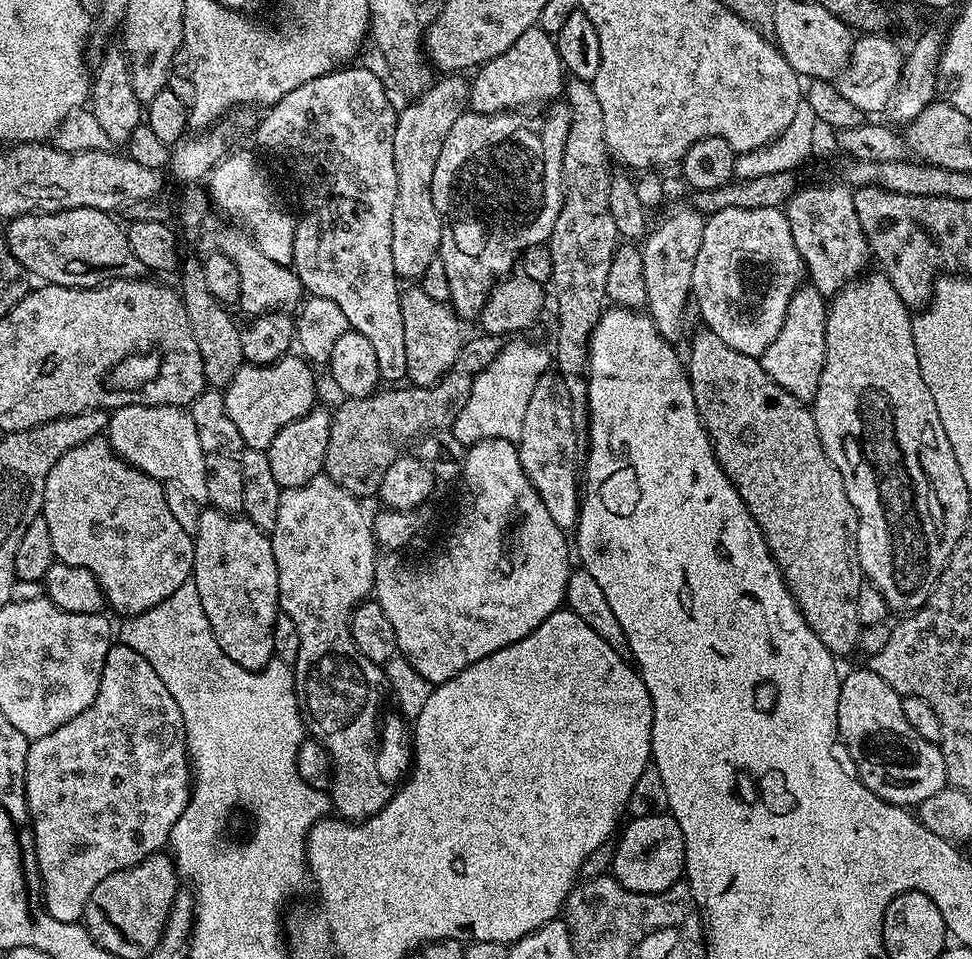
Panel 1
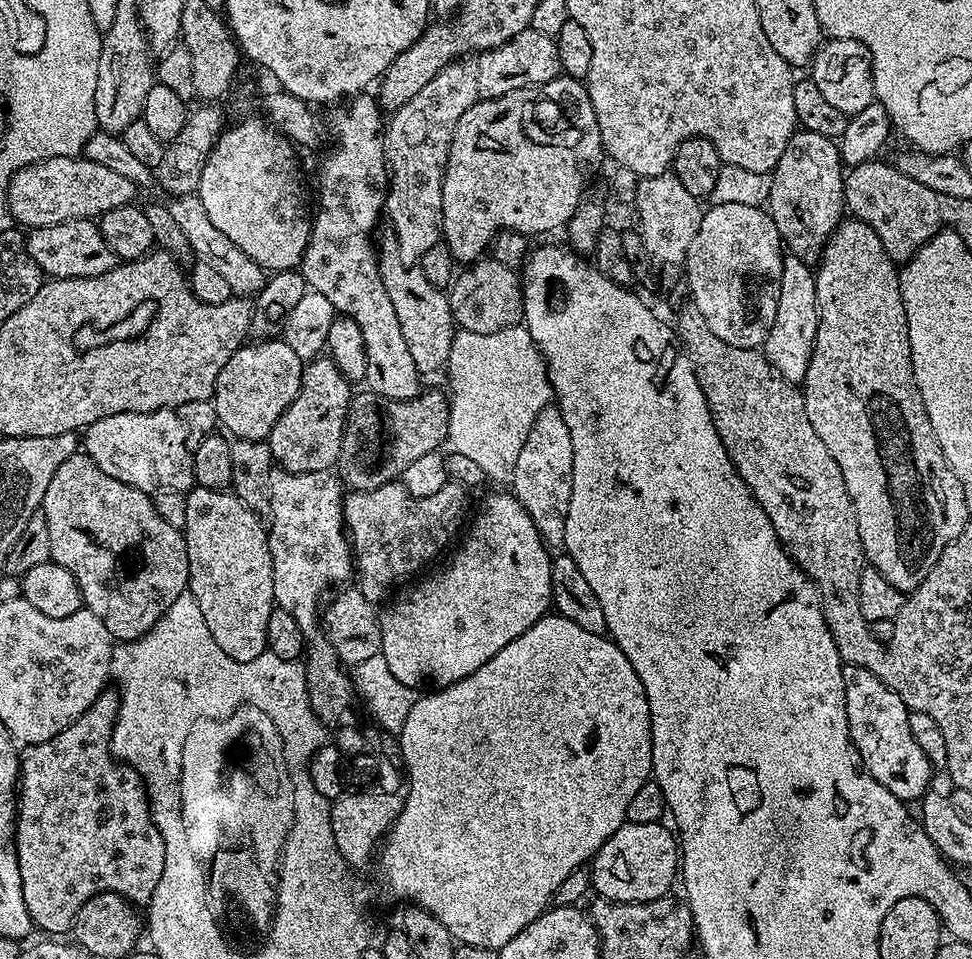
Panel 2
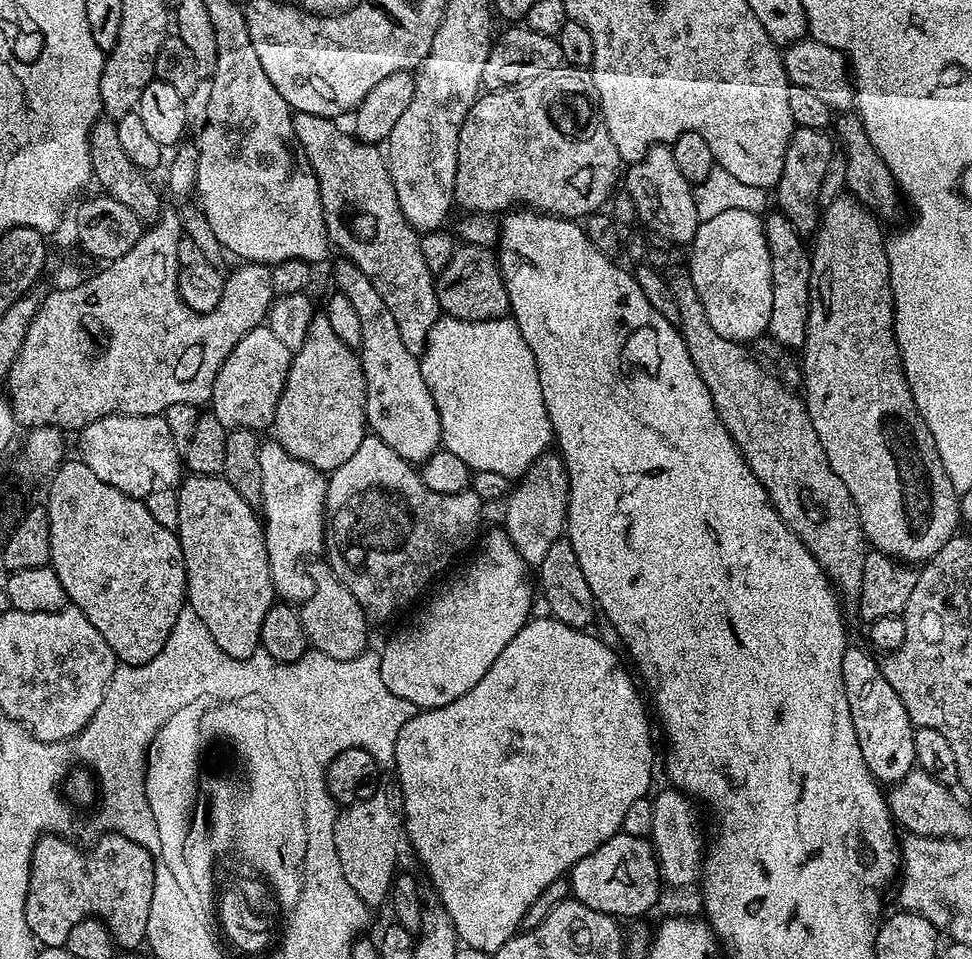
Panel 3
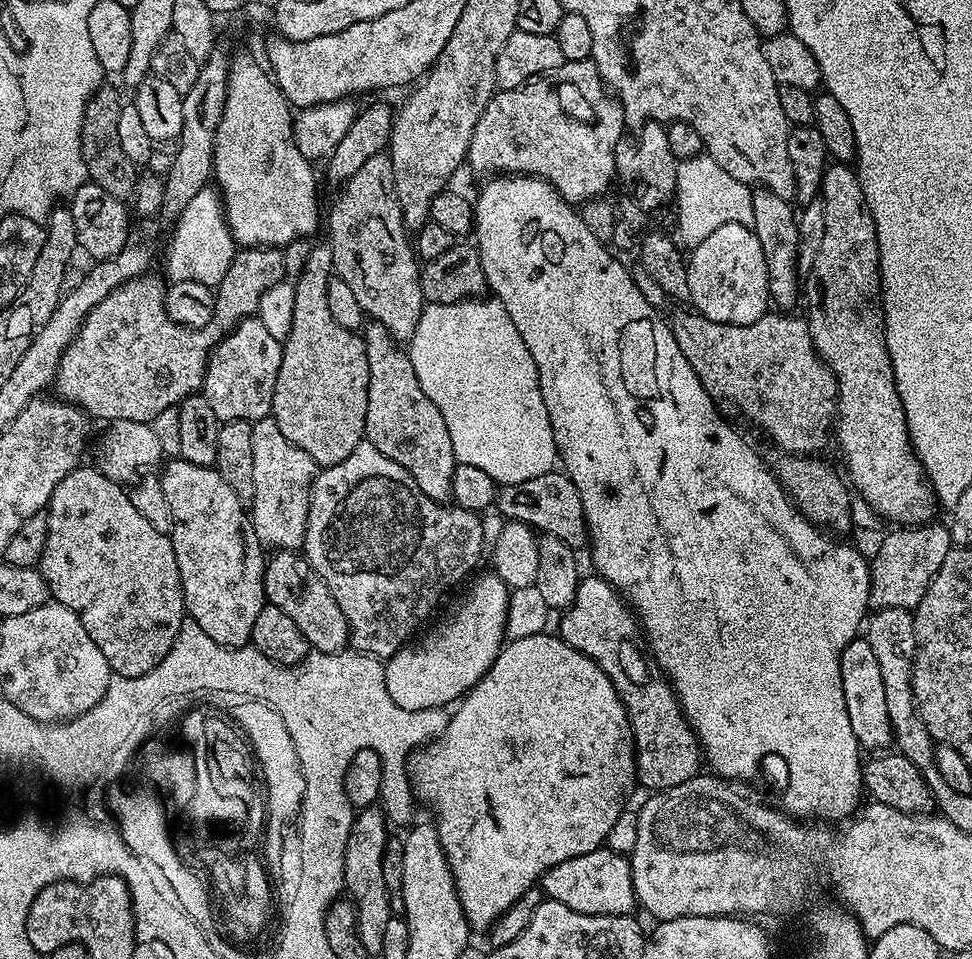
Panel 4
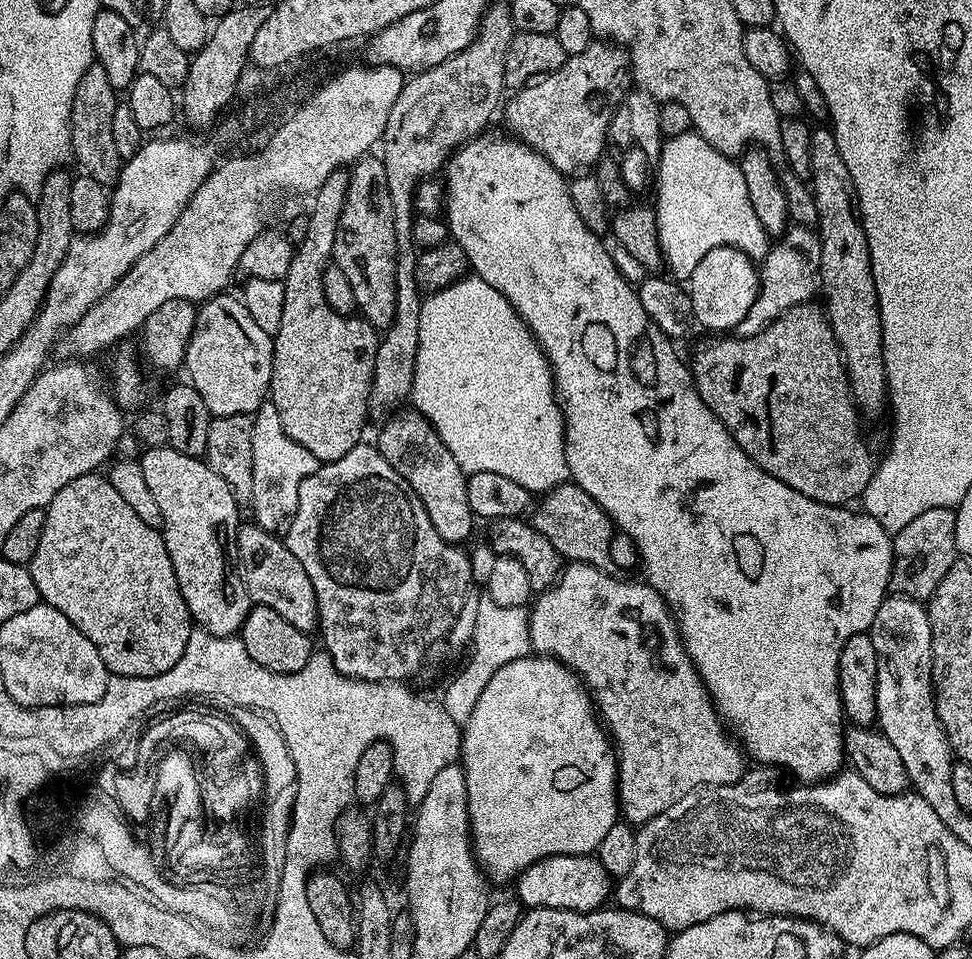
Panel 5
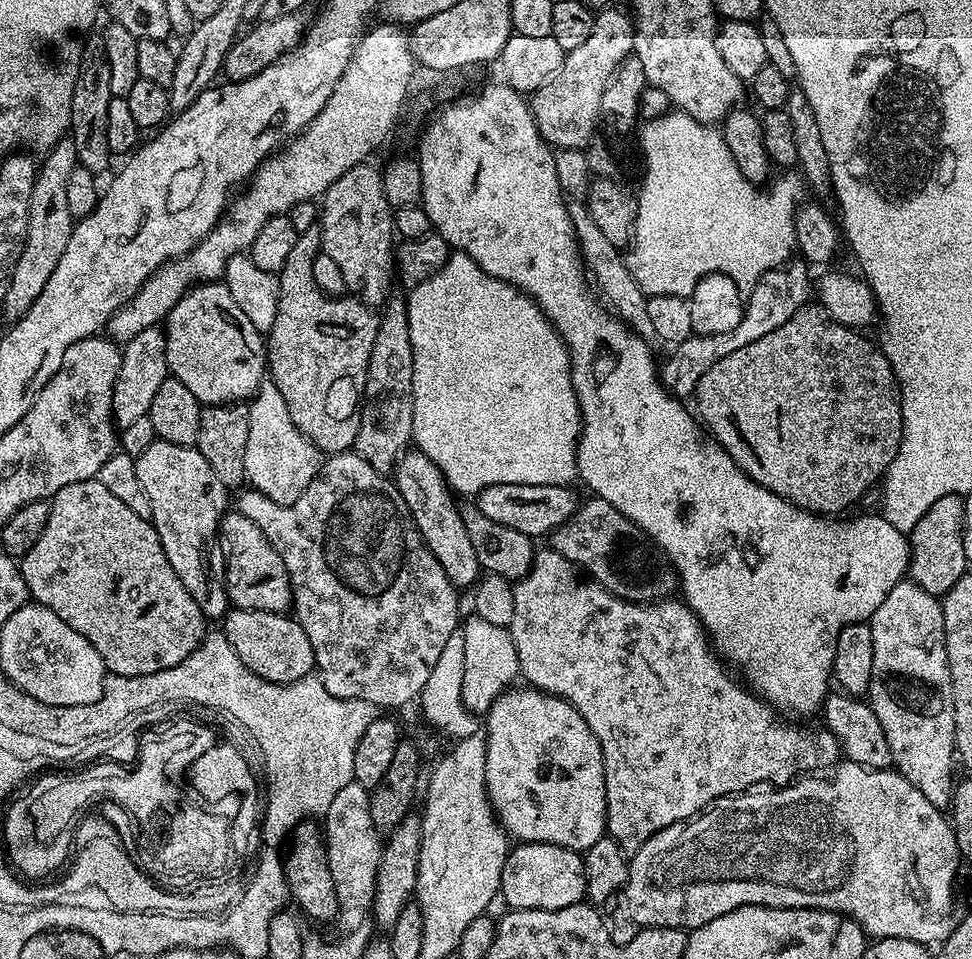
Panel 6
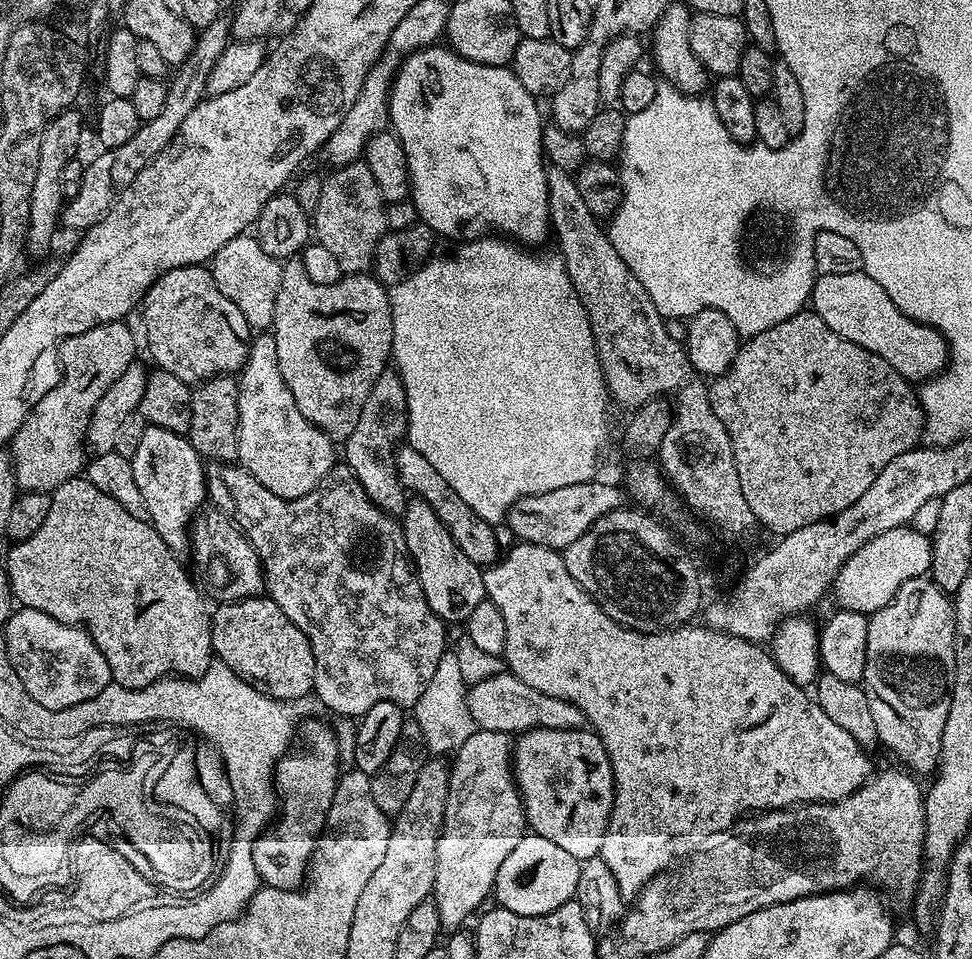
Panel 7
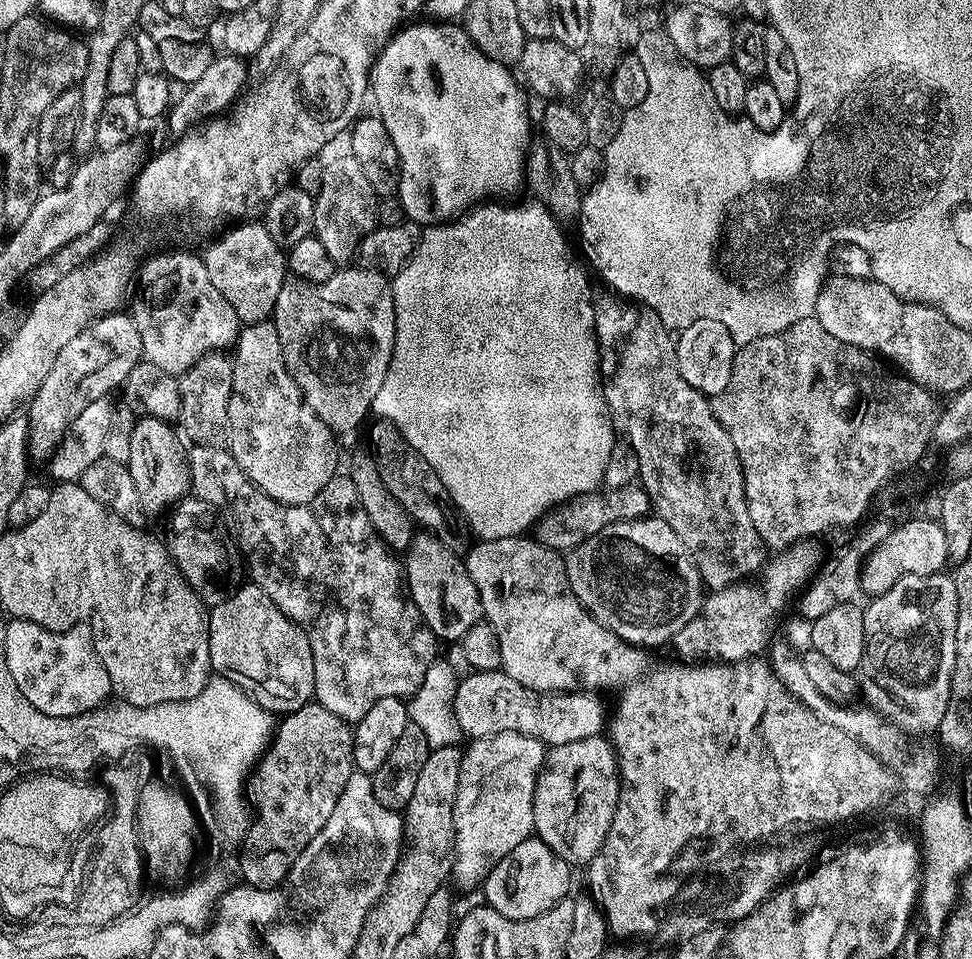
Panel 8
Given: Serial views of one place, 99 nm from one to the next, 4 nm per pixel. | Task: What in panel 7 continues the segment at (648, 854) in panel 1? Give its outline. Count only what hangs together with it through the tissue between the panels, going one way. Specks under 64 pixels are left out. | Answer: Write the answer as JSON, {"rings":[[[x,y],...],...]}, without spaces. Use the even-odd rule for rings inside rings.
{"rings":[[[526,834],[509,856],[498,866],[498,878],[494,889],[497,905],[519,916],[541,916],[558,910],[558,906],[571,904],[576,899],[580,861],[576,860],[562,846],[554,846],[550,838]]]}

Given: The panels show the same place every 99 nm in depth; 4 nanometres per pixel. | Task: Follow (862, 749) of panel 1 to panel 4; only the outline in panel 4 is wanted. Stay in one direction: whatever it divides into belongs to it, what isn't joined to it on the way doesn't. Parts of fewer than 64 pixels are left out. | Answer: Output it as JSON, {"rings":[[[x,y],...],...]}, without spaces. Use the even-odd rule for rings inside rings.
{"rings":[[[866,638],[854,639],[846,646],[846,650],[842,650],[840,669],[842,670],[842,694],[846,694],[846,714],[850,714],[850,730],[854,730],[854,738],[860,743],[861,749],[887,749],[884,747],[887,744],[889,747],[894,737],[890,726],[890,714],[886,714],[886,690],[882,690],[882,670],[878,670],[878,658]]]}

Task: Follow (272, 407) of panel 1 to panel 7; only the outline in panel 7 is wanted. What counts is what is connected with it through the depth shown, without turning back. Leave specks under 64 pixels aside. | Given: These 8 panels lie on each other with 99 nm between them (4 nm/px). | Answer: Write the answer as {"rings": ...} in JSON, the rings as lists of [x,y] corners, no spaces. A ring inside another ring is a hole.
{"rings":[[[187,264],[181,268],[170,270],[159,276],[144,295],[144,336],[148,339],[148,352],[152,355],[153,365],[167,372],[174,373],[182,382],[195,386],[205,380],[213,380],[216,376],[239,373],[248,358],[248,350],[252,347],[254,329],[242,318],[242,310],[218,290],[212,277],[211,267],[204,264]]]}

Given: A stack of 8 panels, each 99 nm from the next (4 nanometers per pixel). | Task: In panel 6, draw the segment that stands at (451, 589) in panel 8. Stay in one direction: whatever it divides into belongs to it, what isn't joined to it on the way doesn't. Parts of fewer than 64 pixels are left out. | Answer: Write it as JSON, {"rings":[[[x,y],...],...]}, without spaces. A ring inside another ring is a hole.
{"rings":[[[408,450],[396,462],[394,483],[414,518],[416,529],[424,539],[424,545],[434,554],[434,558],[438,558],[450,582],[455,584],[457,589],[465,590],[464,588],[468,587],[471,589],[481,579],[482,569],[474,554],[470,534],[466,534],[457,497],[448,487],[442,470],[434,462],[430,462],[430,458],[426,458],[424,452]]]}

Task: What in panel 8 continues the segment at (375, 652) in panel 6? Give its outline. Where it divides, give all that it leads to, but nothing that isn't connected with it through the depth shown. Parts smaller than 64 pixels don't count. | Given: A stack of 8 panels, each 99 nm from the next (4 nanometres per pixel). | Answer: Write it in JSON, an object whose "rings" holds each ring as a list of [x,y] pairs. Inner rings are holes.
{"rings":[[[205,444],[193,447],[188,452],[188,469],[192,479],[191,495],[205,505],[207,505],[206,503],[213,504],[217,508],[215,511],[221,517],[224,515],[228,519],[228,524],[232,527],[232,536],[236,539],[241,554],[244,555],[243,563],[246,565],[247,575],[248,572],[252,575],[249,576],[251,583],[257,584],[270,598],[270,602],[274,602],[274,606],[278,606],[278,610],[282,610],[282,614],[289,616],[306,634],[306,638],[310,638],[310,650],[314,654],[315,703],[326,706],[326,710],[330,710],[330,714],[338,714],[338,718],[355,722],[364,717],[366,710],[370,710],[370,706],[374,706],[374,702],[378,702],[378,698],[412,697],[418,690],[418,686],[422,684],[422,678],[426,678],[426,670],[432,665],[433,660],[437,659],[438,641],[436,635],[424,624],[424,619],[420,617],[420,612],[408,594],[401,561],[374,530],[370,518],[366,518],[366,510],[362,510],[362,502],[358,498],[358,490],[352,479],[347,475],[337,474],[330,482],[326,482],[326,486],[322,486],[322,490],[318,490],[318,494],[314,494],[314,498],[310,498],[310,502],[283,504],[255,488],[250,482],[250,478],[246,478],[242,466],[238,466],[231,451],[224,448],[211,448]]]}

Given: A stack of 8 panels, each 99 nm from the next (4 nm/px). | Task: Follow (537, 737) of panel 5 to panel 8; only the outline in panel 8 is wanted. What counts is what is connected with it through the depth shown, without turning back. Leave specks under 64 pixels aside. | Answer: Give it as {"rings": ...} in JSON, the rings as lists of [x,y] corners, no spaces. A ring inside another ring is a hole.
{"rings":[[[607,738],[549,747],[534,790],[534,832],[570,866],[587,865],[598,854],[620,797],[620,768]]]}

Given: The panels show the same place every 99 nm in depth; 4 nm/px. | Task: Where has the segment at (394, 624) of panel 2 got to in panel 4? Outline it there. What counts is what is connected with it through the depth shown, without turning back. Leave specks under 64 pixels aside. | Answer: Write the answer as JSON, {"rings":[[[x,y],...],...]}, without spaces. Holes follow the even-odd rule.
{"rings":[[[488,570],[485,576],[478,576],[467,585],[469,588],[464,601],[441,624],[434,625],[425,636],[417,635],[403,648],[399,648],[393,656],[387,657],[384,664],[386,690],[390,698],[394,698],[398,706],[402,706],[402,710],[413,712],[431,708],[447,709],[455,705],[468,695],[472,687],[487,674],[492,663],[498,658],[501,648],[506,643],[510,589],[506,586],[506,582],[502,582],[502,578],[496,576],[495,571]]]}

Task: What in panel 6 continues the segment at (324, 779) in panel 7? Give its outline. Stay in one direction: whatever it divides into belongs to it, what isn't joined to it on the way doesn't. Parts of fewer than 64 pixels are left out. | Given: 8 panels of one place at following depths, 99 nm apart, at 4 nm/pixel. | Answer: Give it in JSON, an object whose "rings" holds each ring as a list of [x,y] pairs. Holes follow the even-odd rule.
{"rings":[[[305,822],[294,829],[283,862],[287,893],[292,900],[296,899],[297,906],[312,920],[335,921],[340,915],[336,877],[328,860],[326,836],[319,823]]]}

